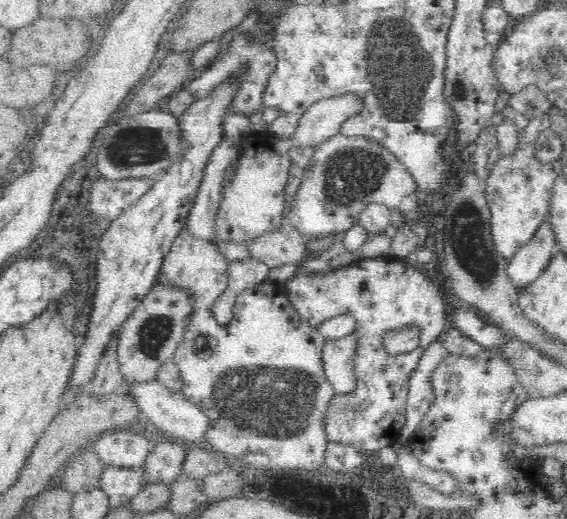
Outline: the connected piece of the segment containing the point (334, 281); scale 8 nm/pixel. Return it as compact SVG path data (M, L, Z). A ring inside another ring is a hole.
M377 257L363 258L357 265L341 269L326 268L317 274L298 275L282 288L294 312L315 329L341 313L351 313L357 321L356 330L361 335L353 368L357 390L347 398L338 394L333 396L325 416L329 442L355 445L365 453L391 446L397 441L404 423L406 398L410 396L409 378L413 370L417 370L427 345L442 333L445 317L449 313L441 302L437 286L421 270L413 269L410 263ZM401 328L416 328L419 342L409 352L389 356L385 349L385 336L387 332Z

